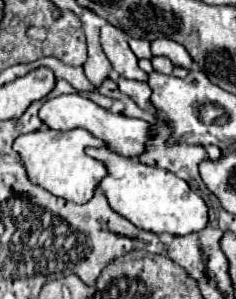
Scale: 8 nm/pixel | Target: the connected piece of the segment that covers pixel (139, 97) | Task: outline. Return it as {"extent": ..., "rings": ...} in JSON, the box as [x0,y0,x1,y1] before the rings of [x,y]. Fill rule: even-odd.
{"extent":[118,77,152,109],"rings":[[[120,77],[118,81],[118,89],[128,95],[130,99],[134,99],[134,103],[140,107],[140,109],[152,109],[150,107],[150,87],[144,83],[144,81],[128,81],[124,77]]]}

